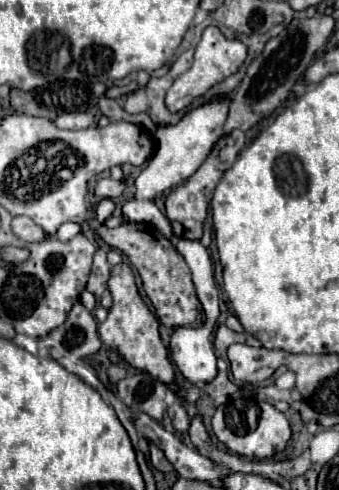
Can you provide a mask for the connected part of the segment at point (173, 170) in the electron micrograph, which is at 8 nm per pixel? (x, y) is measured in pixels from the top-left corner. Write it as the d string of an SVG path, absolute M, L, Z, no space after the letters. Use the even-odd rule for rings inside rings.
M217 98L215 102L209 102L201 108L195 108L187 112L177 124L173 126L159 126L155 132L155 152L147 164L147 168L135 178L135 186L139 186L139 192L123 204L123 218L127 222L147 222L153 224L165 238L171 238L171 224L167 216L157 208L155 196L183 184L195 170L203 164L207 154L211 152L213 144L223 136L223 124L227 118L229 102L227 98Z

